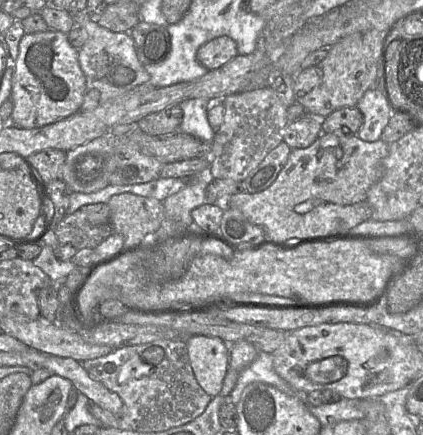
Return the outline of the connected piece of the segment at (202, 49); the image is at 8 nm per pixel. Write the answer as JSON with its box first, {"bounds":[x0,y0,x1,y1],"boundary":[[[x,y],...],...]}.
{"bounds":[196,36,238,71],"boundary":[[[220,36],[201,45],[196,53],[197,61],[208,71],[227,64],[238,55],[237,44],[229,36]]]}

